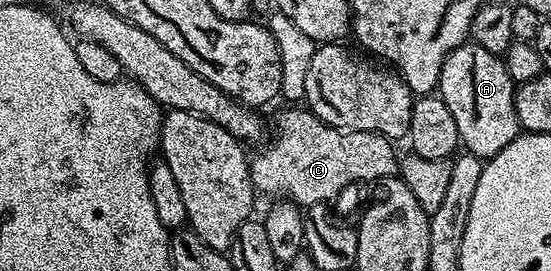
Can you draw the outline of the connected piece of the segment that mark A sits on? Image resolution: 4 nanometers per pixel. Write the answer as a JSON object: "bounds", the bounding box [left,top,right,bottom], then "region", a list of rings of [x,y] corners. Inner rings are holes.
{"bounds":[437,42,520,158],"region":[[[465,42],[445,58],[437,92],[445,106],[449,106],[453,122],[457,122],[459,143],[466,151],[480,158],[490,158],[505,150],[505,146],[520,135],[515,109],[516,87],[502,59],[496,53],[485,50],[485,46]]]}

